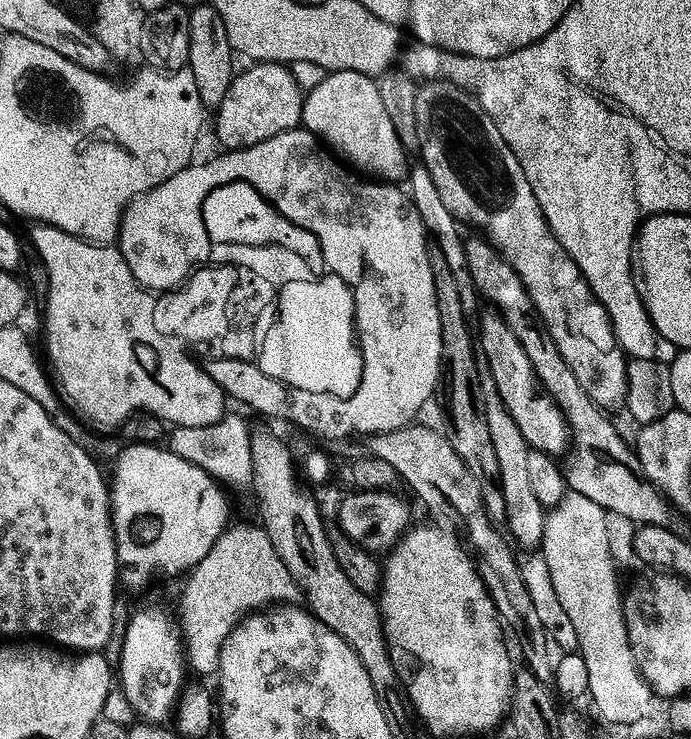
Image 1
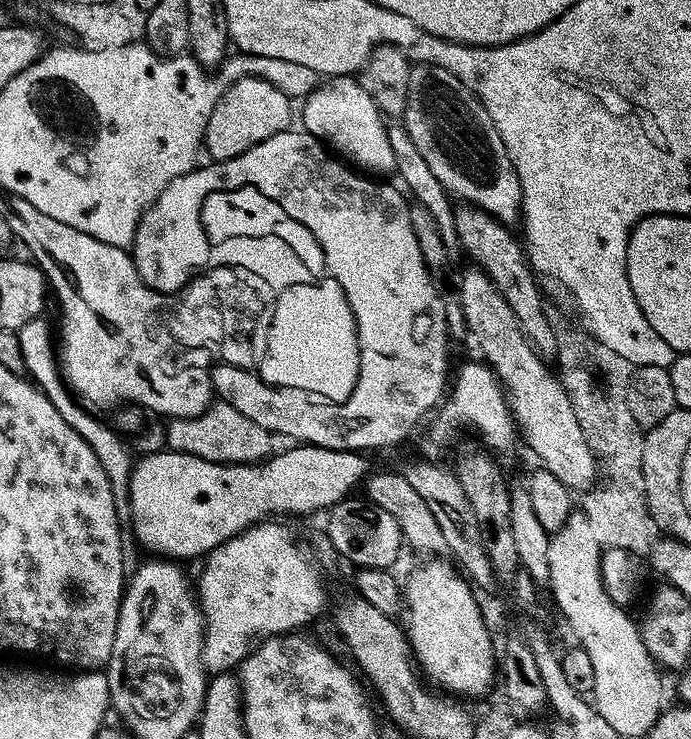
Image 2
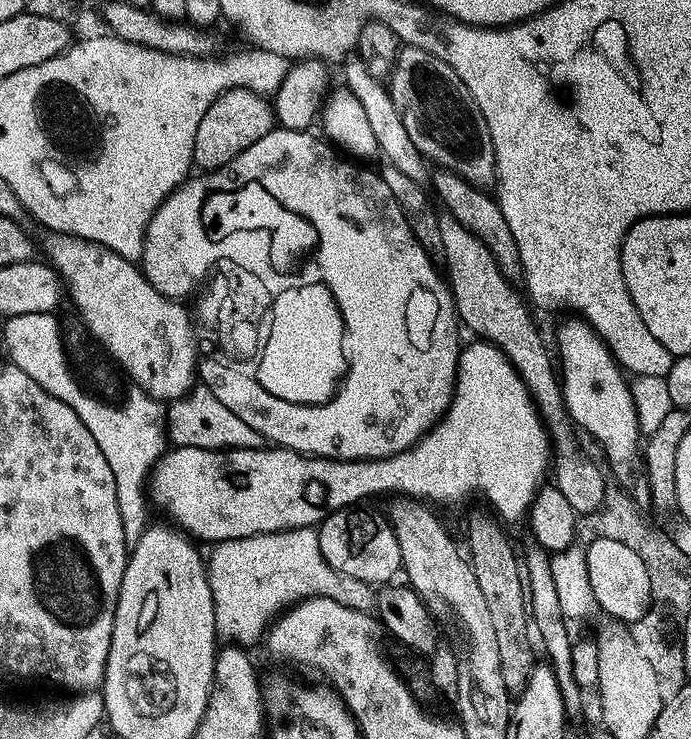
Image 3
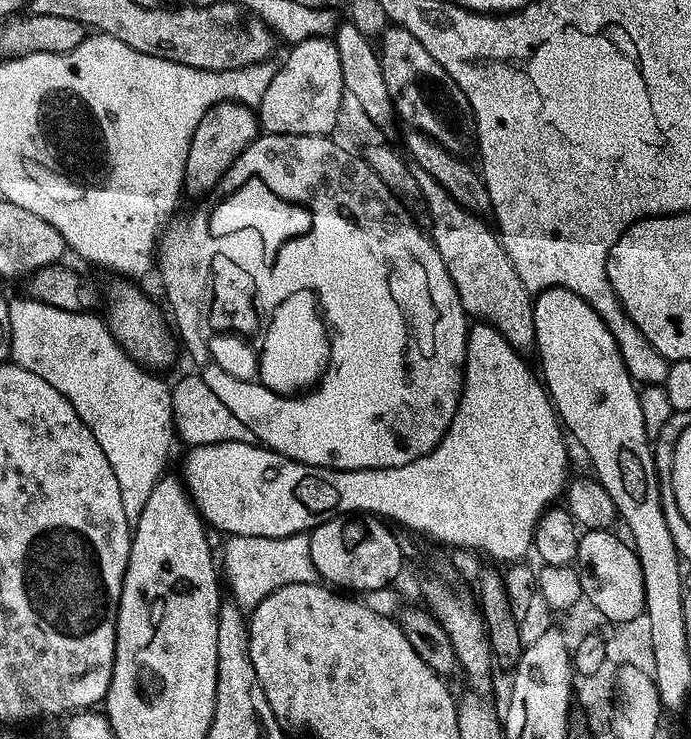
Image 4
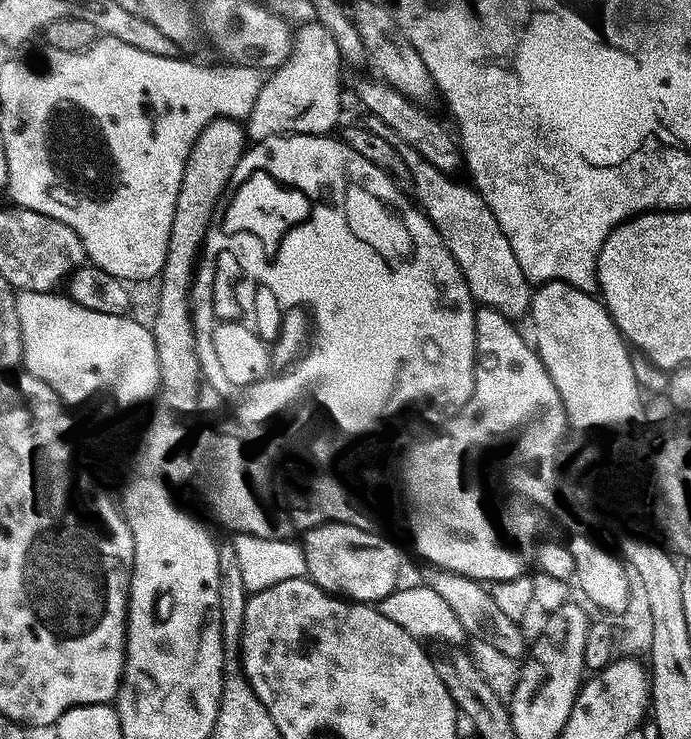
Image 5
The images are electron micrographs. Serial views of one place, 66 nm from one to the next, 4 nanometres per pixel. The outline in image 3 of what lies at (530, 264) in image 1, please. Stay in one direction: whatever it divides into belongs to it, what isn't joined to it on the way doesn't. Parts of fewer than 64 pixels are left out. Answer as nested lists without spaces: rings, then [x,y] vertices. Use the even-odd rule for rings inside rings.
[[[404,46],[399,49],[396,56],[395,68],[390,77],[390,91],[394,107],[398,110],[411,141],[426,161],[436,163],[437,169],[453,172],[476,188],[488,190],[497,183],[496,148],[492,144],[486,118],[482,118],[482,110],[478,110],[470,90],[466,90],[462,78],[458,78],[454,70],[442,66],[438,57],[424,48]]]

